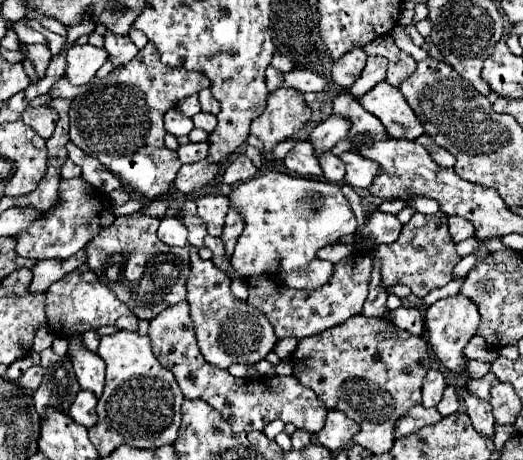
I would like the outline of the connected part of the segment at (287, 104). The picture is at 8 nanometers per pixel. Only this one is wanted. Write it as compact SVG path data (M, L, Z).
M279 88L269 94L265 112L253 120L251 134L265 144L267 160L273 160L269 156L271 148L277 142L293 136L299 128L305 126L309 118L311 108L305 104L303 94L295 88Z

